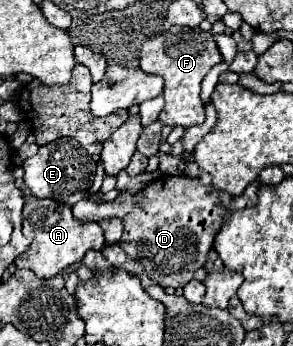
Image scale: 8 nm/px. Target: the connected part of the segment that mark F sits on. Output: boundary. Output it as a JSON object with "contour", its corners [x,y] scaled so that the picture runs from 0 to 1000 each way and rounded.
{"contour":[[[580,78],[580,90],[546,95],[512,107],[491,130],[485,130],[485,159],[478,159],[478,199],[498,211],[532,211],[560,223],[560,286],[567,286],[567,309],[546,327],[546,350],[560,361],[587,361],[587,367],[655,367],[655,361],[683,361],[703,344],[696,327],[696,303],[683,292],[683,240],[689,228],[710,217],[710,205],[758,176],[758,159],[737,136],[737,118],[724,113],[724,95],[696,95],[696,90],[669,90],[655,95],[655,84],[642,78]]]}

